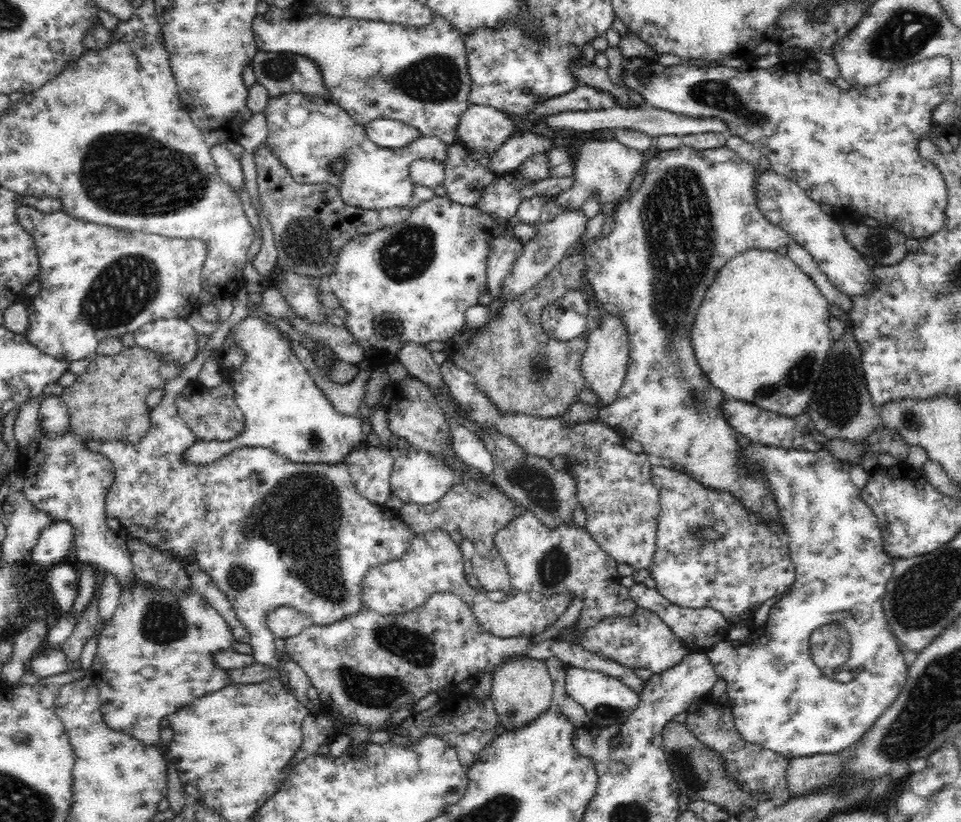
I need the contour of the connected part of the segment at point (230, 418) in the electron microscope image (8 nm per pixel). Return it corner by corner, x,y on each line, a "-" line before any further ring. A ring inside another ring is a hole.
196,378
186,385
182,394
176,398
179,416
193,435
200,441
220,442
236,438
243,429
244,417
234,400
234,389
229,381
215,388
202,385

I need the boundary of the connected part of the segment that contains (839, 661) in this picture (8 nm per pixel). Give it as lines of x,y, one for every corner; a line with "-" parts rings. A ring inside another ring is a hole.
828,624
818,628
809,640
810,657
826,678
834,681
850,681
855,672
849,668
851,637
840,624

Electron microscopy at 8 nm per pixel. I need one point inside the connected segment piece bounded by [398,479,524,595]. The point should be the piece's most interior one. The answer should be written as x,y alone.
476,510

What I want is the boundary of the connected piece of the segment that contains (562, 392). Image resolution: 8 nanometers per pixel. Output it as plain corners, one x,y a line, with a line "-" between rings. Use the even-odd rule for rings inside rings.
580,250
571,251
566,258
556,264
554,271
550,272
536,287
530,288
524,292
522,297
516,301
509,302
506,306
500,307
497,312
498,316
493,317
486,324
484,330
474,334
466,342
466,348
454,350
451,354
451,360
458,368
466,370
476,379
476,387
482,393
488,396
492,404
496,405
503,414
524,414
526,416
538,416
539,418
558,418
563,417
568,408
574,401
578,401
578,395
582,388
585,387
584,375
580,369
580,362
587,346
589,330
598,326
599,320
606,314
606,311
597,304
589,285
585,280
584,259
-
566,290
584,290
583,294
590,298
590,323
589,328
584,330
580,336
572,340
556,340
550,338
540,321
542,308
552,304
559,295
564,294

